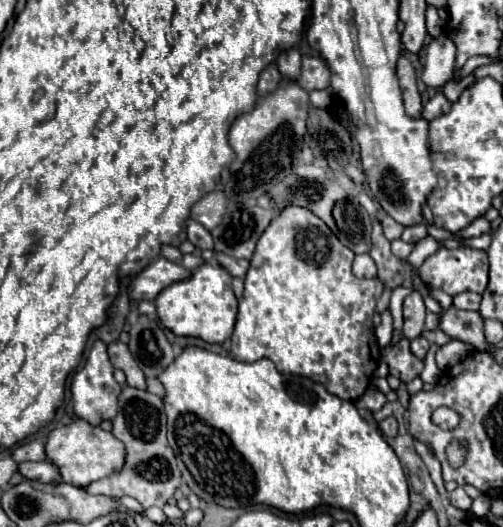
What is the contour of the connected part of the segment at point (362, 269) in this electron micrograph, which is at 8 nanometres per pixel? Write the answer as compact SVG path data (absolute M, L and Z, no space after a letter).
M360 254L354 258L354 266L352 272L358 278L376 278L376 264L368 254Z

